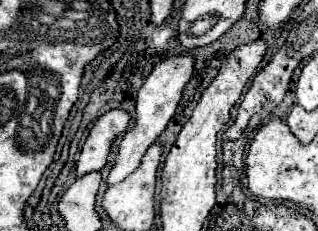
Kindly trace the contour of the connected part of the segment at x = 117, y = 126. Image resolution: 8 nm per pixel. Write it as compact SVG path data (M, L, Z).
M112 109L98 117L92 131L88 133L88 139L82 147L82 153L76 165L78 177L92 171L100 171L106 165L112 141L128 129L128 123L130 123L130 115L122 109Z

